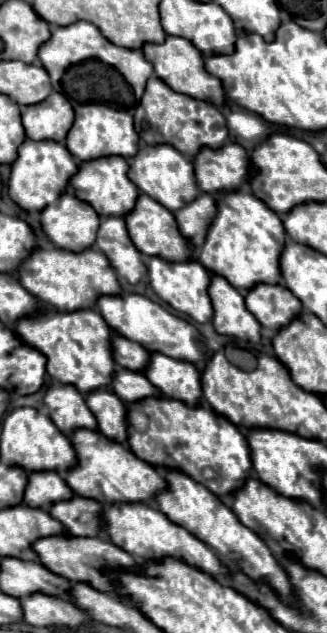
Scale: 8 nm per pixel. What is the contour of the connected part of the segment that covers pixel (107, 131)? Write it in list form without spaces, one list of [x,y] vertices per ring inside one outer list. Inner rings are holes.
[[[79,104],[75,106],[75,124],[67,134],[65,146],[79,162],[103,156],[133,158],[133,154],[137,154],[139,150],[139,136],[135,132],[133,116],[129,112],[115,110],[105,104]]]

